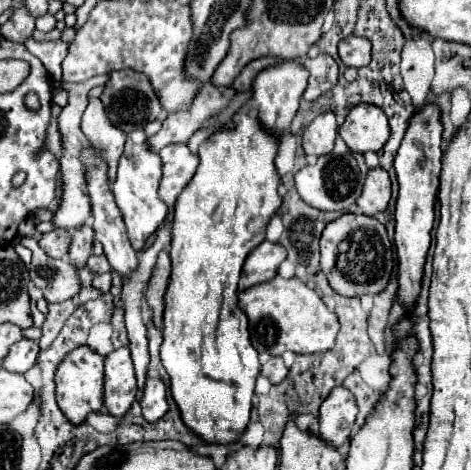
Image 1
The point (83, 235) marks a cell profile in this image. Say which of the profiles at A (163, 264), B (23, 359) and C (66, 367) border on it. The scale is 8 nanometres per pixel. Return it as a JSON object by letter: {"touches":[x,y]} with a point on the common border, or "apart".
{"A":"apart","B":"apart","C":"apart"}

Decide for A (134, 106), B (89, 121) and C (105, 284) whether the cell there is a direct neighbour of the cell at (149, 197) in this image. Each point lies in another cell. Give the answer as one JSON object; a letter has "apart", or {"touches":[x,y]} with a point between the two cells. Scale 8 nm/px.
{"A":{"touches":[134,129]},"B":{"touches":[119,159]},"C":"apart"}

